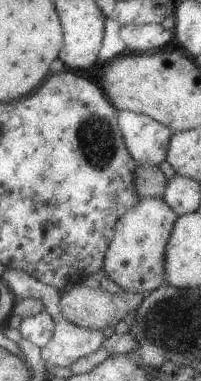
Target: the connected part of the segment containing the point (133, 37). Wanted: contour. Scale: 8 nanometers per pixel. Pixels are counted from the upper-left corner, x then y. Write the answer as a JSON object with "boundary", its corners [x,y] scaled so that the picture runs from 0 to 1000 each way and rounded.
{"boundary":[[[781,60],[726,66],[622,66],[587,81],[592,100],[617,110],[642,139],[731,139],[746,131],[821,126],[861,89]]]}

